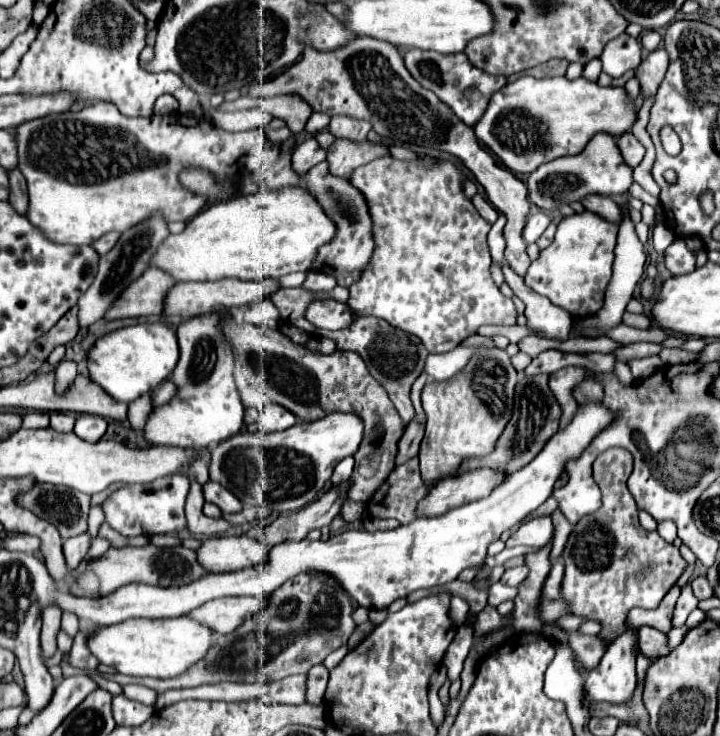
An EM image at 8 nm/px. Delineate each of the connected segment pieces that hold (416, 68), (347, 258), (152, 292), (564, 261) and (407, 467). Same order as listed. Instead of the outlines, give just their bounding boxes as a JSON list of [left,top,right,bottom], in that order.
[[404,49,506,127],[306,163,374,287],[106,267,178,319],[526,211,618,319],[368,457,426,525]]

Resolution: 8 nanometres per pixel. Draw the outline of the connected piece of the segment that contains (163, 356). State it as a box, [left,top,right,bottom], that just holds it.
[88,323,180,403]

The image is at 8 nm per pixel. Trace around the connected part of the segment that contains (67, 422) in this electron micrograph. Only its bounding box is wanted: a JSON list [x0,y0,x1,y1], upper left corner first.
[50,413,74,431]

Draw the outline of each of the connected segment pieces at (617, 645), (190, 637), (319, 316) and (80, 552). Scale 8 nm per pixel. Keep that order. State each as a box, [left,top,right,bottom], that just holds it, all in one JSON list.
[[584,631,638,703],[90,617,214,677],[304,305,354,329],[62,533,90,571]]

